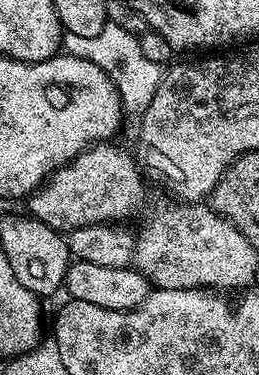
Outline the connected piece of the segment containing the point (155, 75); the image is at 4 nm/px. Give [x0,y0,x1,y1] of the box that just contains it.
[64,22,163,116]

